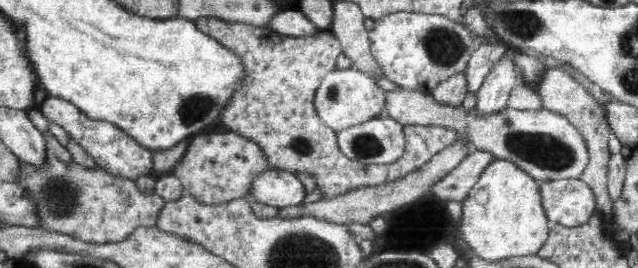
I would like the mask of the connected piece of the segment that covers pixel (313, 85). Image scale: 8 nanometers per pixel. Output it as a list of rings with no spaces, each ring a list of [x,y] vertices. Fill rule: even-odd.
[[[201,16],[201,18],[194,20],[194,23],[197,25],[197,28],[205,35],[214,38],[221,46],[228,48],[231,52],[235,54],[239,54],[239,59],[243,61],[243,65],[245,65],[245,76],[242,78],[242,87],[237,87],[233,94],[230,96],[230,101],[224,106],[222,113],[219,115],[218,122],[223,124],[227,130],[231,132],[235,132],[249,140],[253,140],[259,145],[259,148],[263,151],[263,154],[267,154],[266,161],[271,169],[285,169],[286,171],[291,171],[292,173],[295,172],[306,172],[313,177],[313,180],[316,182],[316,188],[320,194],[321,199],[329,200],[331,198],[335,198],[335,196],[343,195],[346,192],[349,192],[353,189],[359,187],[372,187],[375,185],[380,185],[383,183],[391,183],[393,180],[400,179],[401,177],[407,176],[410,172],[416,171],[418,168],[421,168],[424,164],[427,164],[433,156],[437,153],[441,152],[441,150],[445,150],[448,146],[455,143],[459,136],[455,129],[449,129],[449,127],[442,127],[441,125],[418,125],[418,124],[405,124],[403,125],[403,130],[406,136],[406,147],[404,148],[403,154],[401,155],[400,159],[394,160],[392,163],[389,164],[372,164],[372,165],[362,165],[359,162],[351,160],[347,158],[338,147],[336,141],[336,132],[333,131],[330,127],[324,124],[324,122],[319,118],[317,114],[316,108],[313,105],[313,99],[315,91],[319,86],[319,83],[325,75],[328,75],[333,69],[336,69],[337,65],[337,58],[342,52],[342,46],[339,42],[339,39],[330,32],[330,30],[321,30],[317,34],[306,36],[306,37],[294,37],[294,36],[285,36],[280,35],[278,32],[271,30],[268,26],[263,27],[256,27],[255,25],[241,23],[241,22],[223,22],[220,18],[215,18],[213,16]]]

